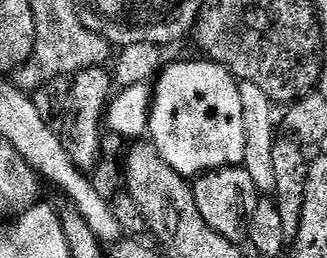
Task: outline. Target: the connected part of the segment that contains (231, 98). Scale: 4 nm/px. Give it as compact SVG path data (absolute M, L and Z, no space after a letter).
M176 61L165 64L155 78L152 95L152 116L148 119L150 140L158 147L162 159L182 176L196 179L212 169L228 166L243 166L243 151L246 146L246 131L243 129L242 102L239 99L239 84L235 77L215 61Z

